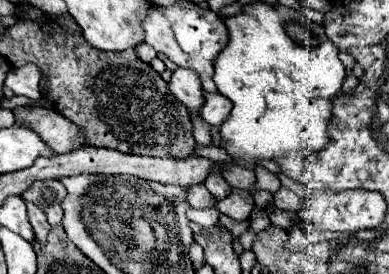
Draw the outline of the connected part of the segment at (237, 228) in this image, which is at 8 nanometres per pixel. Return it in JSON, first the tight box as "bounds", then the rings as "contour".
{"bounds":[219,214,251,237],"contour":[[[222,214],[219,218],[219,224],[222,226],[225,226],[227,228],[233,237],[240,237],[244,231],[247,231],[251,225],[251,220],[245,220],[245,221],[235,221],[232,218]]]}

